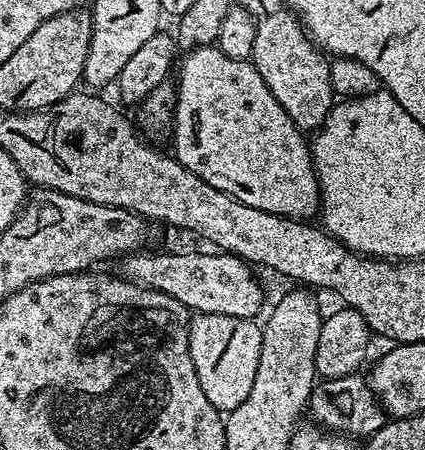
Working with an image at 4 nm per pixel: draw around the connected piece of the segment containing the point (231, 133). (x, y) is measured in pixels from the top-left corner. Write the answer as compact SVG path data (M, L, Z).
M217 44L195 46L181 55L176 78L177 74L172 119L173 157L184 164L188 172L200 176L212 184L212 188L228 192L228 196L240 200L240 204L248 204L248 208L260 208L282 218L313 219L313 214L315 217L320 210L320 191L314 157L310 155L311 143L307 135L292 124L292 116L280 108L280 100L268 92L268 84L264 84L260 72L256 72L253 61L232 60L232 56L220 52Z

